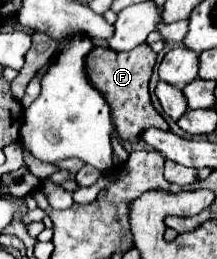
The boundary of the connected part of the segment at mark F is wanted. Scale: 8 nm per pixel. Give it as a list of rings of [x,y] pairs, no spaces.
[[[140,44],[130,52],[114,52],[112,48],[92,48],[86,60],[86,70],[92,84],[106,96],[112,108],[112,120],[116,124],[116,132],[126,142],[140,142],[140,134],[146,128],[168,130],[164,118],[154,110],[148,94],[148,82],[152,68],[156,64],[156,54],[148,44]]]

